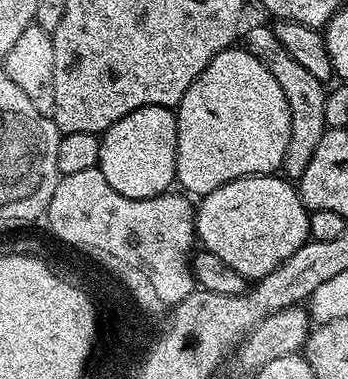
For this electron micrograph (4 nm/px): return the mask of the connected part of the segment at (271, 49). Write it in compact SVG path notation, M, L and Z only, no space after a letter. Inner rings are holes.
M270 24L249 25L241 37L242 48L265 63L269 75L273 75L273 79L277 79L277 84L281 86L281 91L285 91L285 103L289 103L289 147L285 147L281 173L284 178L297 179L305 175L305 167L309 167L309 159L313 159L313 151L317 151L317 143L321 143L321 135L325 135L328 129L325 123L327 89L324 82L313 79L313 75L309 75L309 71L305 71L305 67L301 67L301 63L297 63L297 59L293 59L285 47L281 47Z

